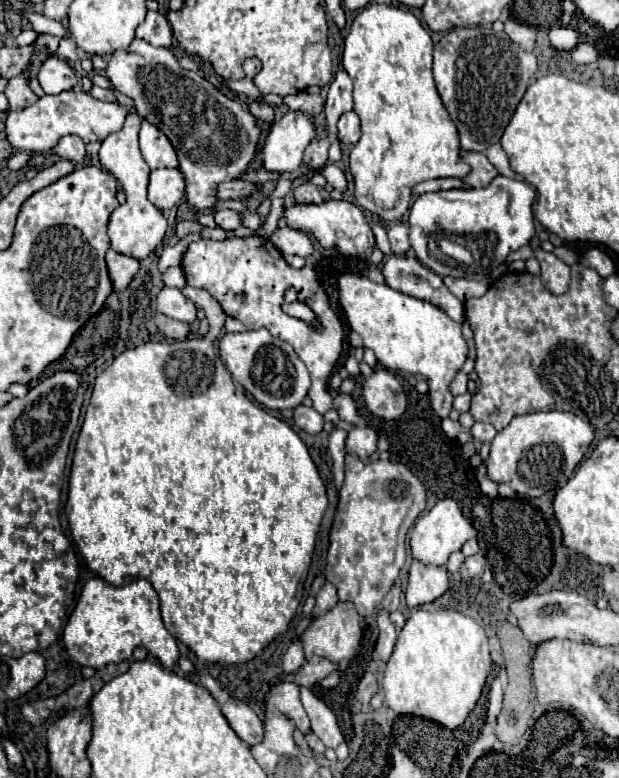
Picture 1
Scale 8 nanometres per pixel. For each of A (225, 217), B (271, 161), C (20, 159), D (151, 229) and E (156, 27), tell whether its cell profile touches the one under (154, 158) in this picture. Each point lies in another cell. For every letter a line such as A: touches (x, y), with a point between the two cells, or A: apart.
A: apart
B: apart
C: apart
D: touches (140, 149)
E: apart

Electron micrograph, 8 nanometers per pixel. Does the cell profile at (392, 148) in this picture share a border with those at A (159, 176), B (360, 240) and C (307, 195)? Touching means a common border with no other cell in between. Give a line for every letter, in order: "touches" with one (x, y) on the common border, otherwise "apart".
A: apart
B: touches (359, 206)
C: apart

